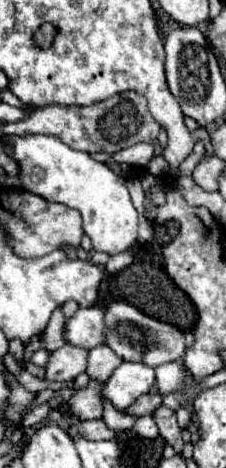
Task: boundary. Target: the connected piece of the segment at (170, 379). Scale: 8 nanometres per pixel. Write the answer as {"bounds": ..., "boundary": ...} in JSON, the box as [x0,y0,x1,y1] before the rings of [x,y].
{"bounds":[155,362,185,394],"boundary":[[[169,362],[169,364],[163,364],[159,368],[155,368],[157,372],[157,386],[159,386],[159,392],[161,394],[167,394],[167,392],[175,392],[183,386],[183,374],[185,374],[185,368],[181,362]]]}

